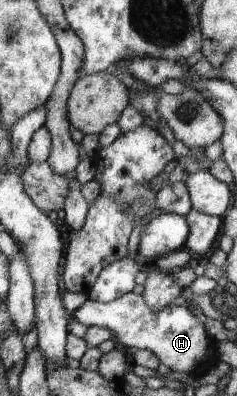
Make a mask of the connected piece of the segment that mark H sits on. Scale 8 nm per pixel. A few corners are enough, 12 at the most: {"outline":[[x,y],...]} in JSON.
{"outline":[[131,291],[73,313],[163,369],[200,376],[220,362],[205,324],[175,301],[153,312]]}

